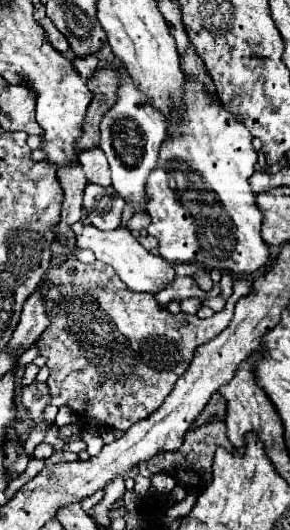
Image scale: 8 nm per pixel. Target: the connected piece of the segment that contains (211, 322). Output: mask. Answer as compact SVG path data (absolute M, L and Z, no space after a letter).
M78 260L64 262L60 266L52 266L46 274L48 288L44 288L46 308L50 312L50 326L44 330L38 340L40 354L48 358L50 378L48 386L52 392L54 406L70 406L84 418L92 418L98 424L112 426L116 430L126 432L132 424L148 418L152 412L160 408L164 398L172 392L176 380L188 370L194 350L212 340L218 332L222 332L232 320L232 310L238 298L250 294L252 282L246 278L238 278L234 282L234 292L226 300L224 310L216 312L212 318L200 320L190 314L170 314L166 308L158 306L152 294L132 292L120 282L112 266L104 262L82 264Z

